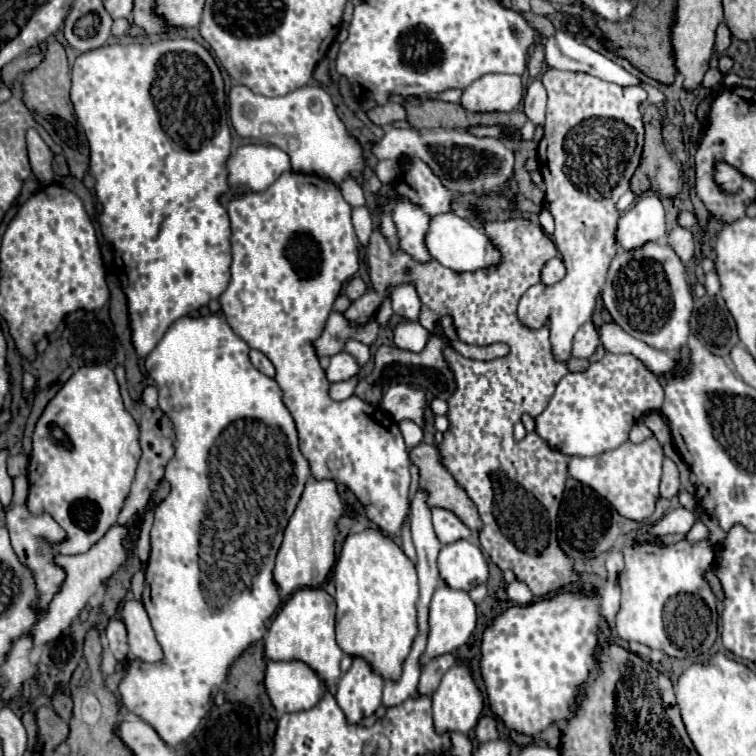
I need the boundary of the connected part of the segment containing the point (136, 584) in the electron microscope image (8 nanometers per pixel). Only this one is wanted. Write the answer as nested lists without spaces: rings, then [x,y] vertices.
[[[138,571],[131,578],[132,598],[136,598],[137,601],[142,602],[142,593],[144,586],[145,586],[145,572]]]

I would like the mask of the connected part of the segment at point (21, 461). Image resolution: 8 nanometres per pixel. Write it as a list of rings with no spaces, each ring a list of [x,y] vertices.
[[[16,456],[8,460],[8,472],[10,476],[20,476],[28,468],[28,458],[26,456]]]

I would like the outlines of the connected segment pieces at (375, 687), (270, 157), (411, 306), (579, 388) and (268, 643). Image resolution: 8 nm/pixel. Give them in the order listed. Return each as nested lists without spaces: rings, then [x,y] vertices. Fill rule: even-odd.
[[[354,658],[352,668],[342,676],[336,702],[348,722],[358,724],[364,716],[372,716],[382,704],[384,678],[364,658]]]
[[[248,144],[238,148],[228,160],[228,180],[232,186],[266,190],[282,172],[292,170],[290,156],[276,146]]]
[[[404,282],[394,288],[392,292],[392,310],[406,318],[406,320],[418,320],[420,314],[420,296],[416,292],[416,286],[412,282]]]
[[[606,352],[606,356],[594,364],[590,364],[584,372],[568,372],[556,386],[556,392],[552,400],[548,402],[548,408],[536,418],[536,432],[556,450],[568,456],[598,456],[606,450],[614,450],[616,446],[624,444],[628,440],[630,428],[642,420],[646,412],[658,412],[664,400],[662,384],[654,372],[646,368],[642,360],[638,360],[632,354],[612,354]]]
[[[300,588],[296,590],[284,606],[278,610],[272,620],[266,636],[264,636],[264,654],[268,660],[302,660],[312,666],[324,680],[328,690],[332,690],[332,682],[340,676],[340,660],[344,652],[336,642],[334,620],[336,602],[324,588]]]

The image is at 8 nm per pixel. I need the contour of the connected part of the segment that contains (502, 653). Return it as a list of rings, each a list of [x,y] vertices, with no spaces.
[[[558,592],[552,598],[534,602],[530,606],[512,606],[500,614],[482,638],[482,678],[490,698],[492,712],[502,718],[506,728],[524,734],[538,734],[556,720],[568,718],[578,686],[588,678],[598,646],[600,600],[586,594]]]

